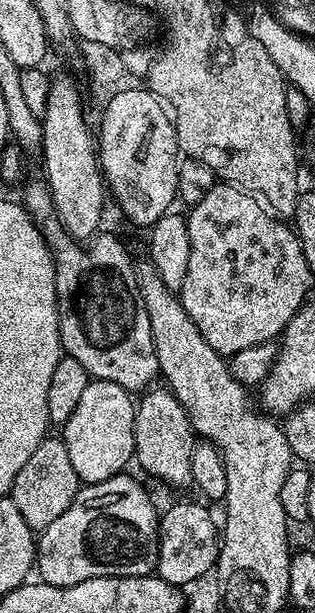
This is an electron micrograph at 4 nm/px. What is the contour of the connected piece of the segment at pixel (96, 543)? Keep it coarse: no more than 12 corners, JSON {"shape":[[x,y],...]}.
{"shape":[[129,473],[40,532],[40,582],[157,570],[159,511]]}

